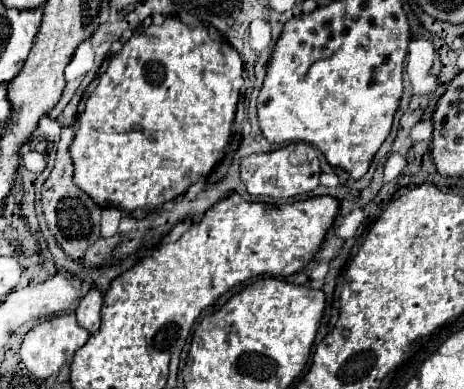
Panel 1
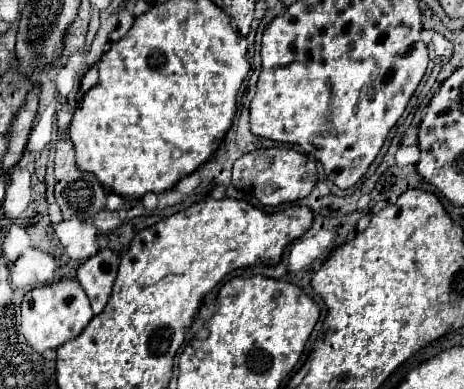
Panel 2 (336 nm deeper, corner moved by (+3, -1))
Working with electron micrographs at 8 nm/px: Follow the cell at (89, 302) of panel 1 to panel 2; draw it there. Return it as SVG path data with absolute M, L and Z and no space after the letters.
M101 250L97 256L85 260L77 268L77 282L85 290L95 314L99 314L109 300L117 266L119 266L119 256L115 256L111 250Z

